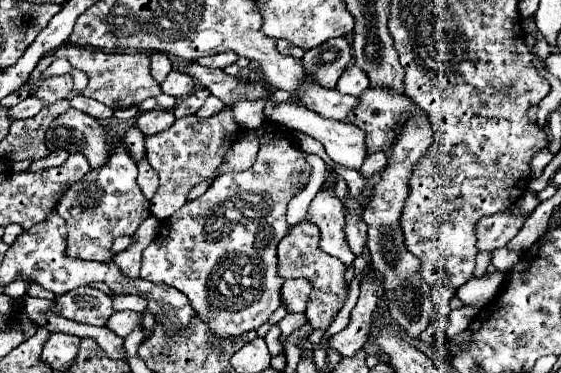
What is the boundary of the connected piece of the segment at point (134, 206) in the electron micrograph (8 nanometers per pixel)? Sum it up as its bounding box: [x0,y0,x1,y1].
[55,139,151,261]

